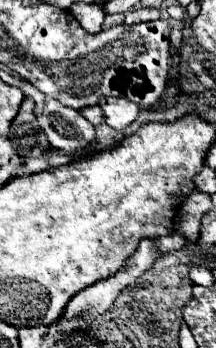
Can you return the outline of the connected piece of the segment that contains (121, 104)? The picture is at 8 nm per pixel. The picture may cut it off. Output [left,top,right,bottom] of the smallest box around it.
[98,98,138,130]

